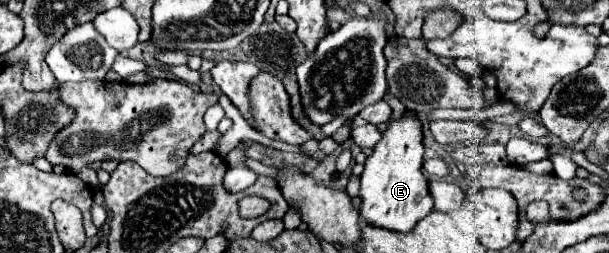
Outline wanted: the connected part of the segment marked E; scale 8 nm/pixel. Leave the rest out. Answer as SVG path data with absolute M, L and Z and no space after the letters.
M405 112L397 120L391 120L383 138L373 148L373 154L365 160L365 170L361 174L361 218L369 224L409 232L417 220L425 218L431 212L433 200L429 196L427 178L423 176L423 122L417 112Z

